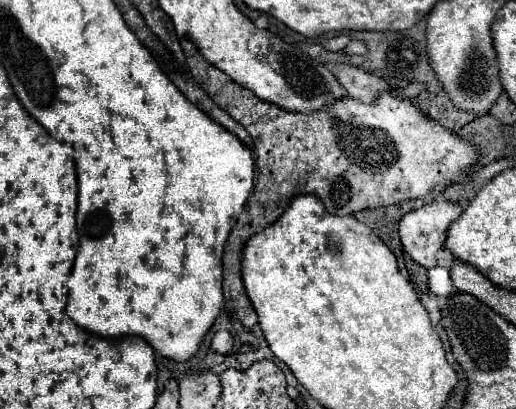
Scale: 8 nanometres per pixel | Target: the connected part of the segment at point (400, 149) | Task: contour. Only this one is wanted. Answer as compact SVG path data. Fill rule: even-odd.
M180 39L180 45L194 81L256 141L258 179L244 211L234 219L222 259L226 311L246 329L252 329L258 321L242 287L240 251L250 235L272 225L284 213L282 205L292 195L316 193L326 211L352 215L354 211L424 197L438 183L444 185L446 181L462 179L478 157L478 151L470 143L424 115L412 101L386 93L378 95L374 103L364 103L356 97L342 97L320 111L284 111L256 97L250 89L236 85L224 71L208 63L192 41Z

